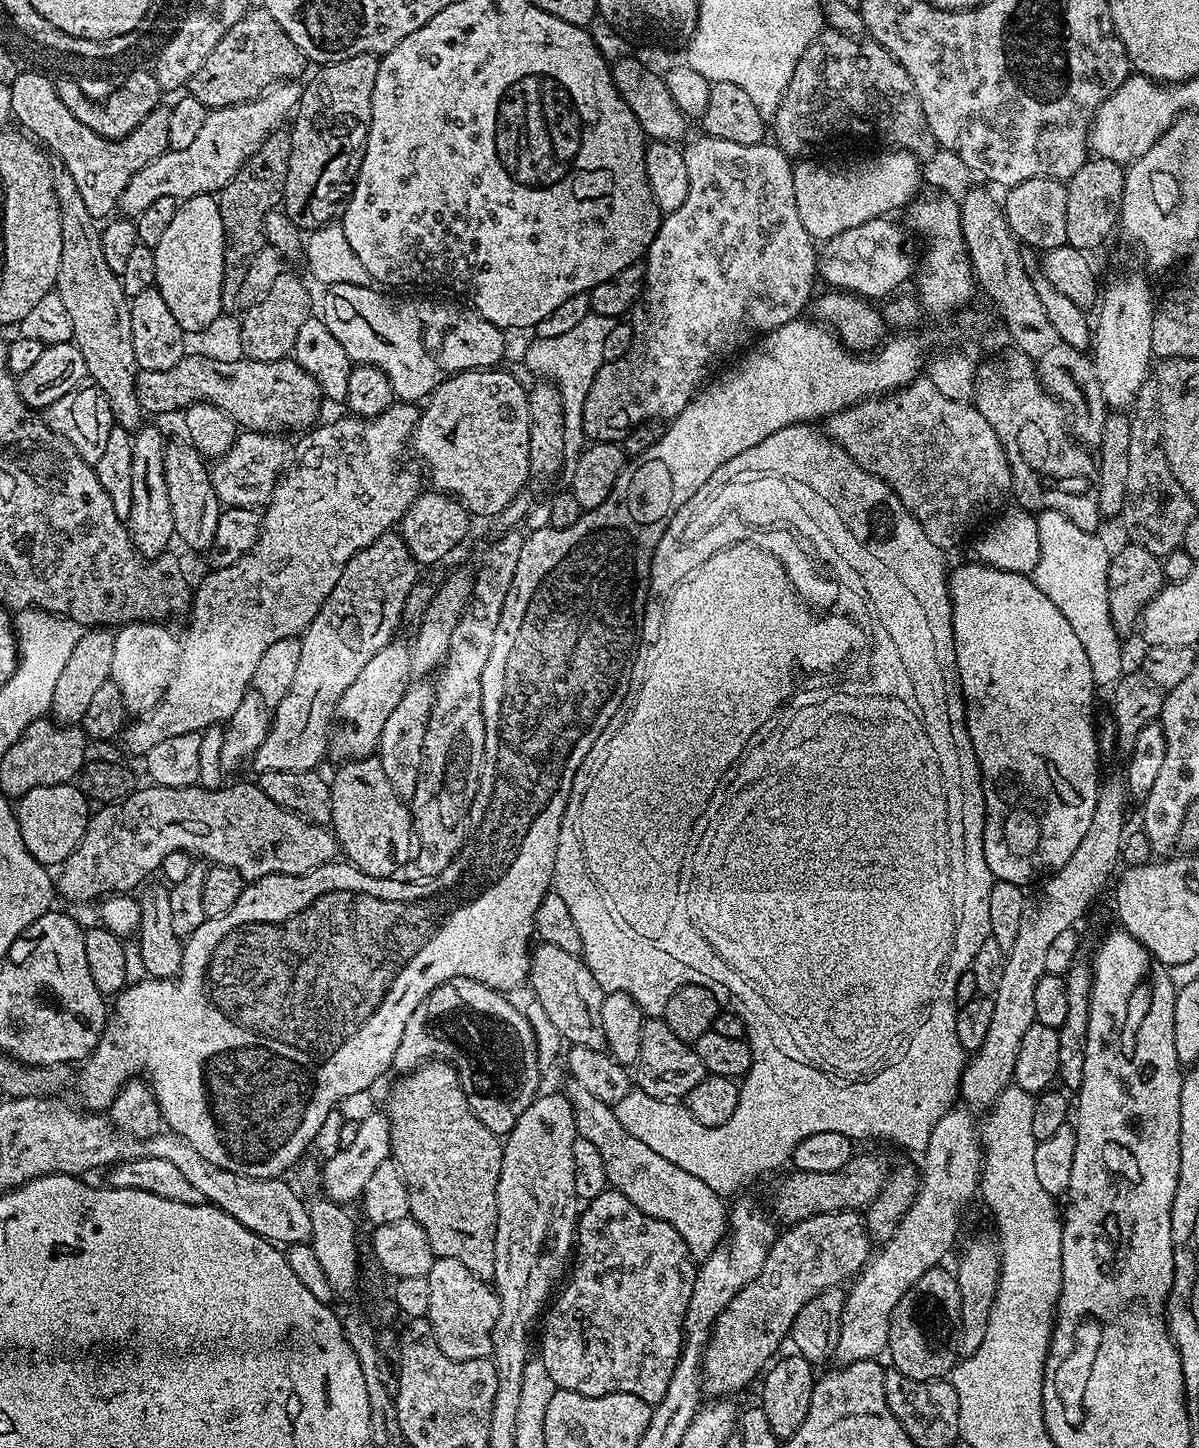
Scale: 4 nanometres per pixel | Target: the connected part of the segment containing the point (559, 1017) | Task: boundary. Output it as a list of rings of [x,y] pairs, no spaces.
[[[543,942],[537,943],[531,949],[531,954],[527,983],[532,984],[532,992],[545,1018],[568,1039],[569,1045],[599,1045],[602,1040],[600,1011],[605,993],[598,986],[591,968],[580,956],[566,954],[566,950],[558,950],[558,946]]]

